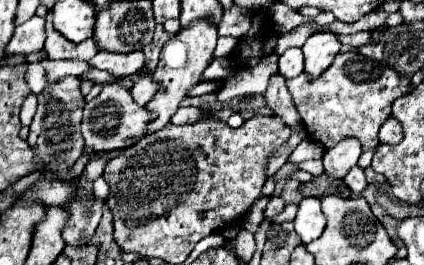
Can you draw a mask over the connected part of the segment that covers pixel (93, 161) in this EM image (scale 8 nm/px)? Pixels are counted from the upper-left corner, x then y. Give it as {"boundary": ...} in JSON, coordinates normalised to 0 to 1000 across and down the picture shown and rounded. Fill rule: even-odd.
{"boundary":[[[304,521],[295,558],[276,558],[276,566],[257,566],[257,574],[219,574],[215,596],[210,596],[210,611],[205,611],[205,626],[200,626],[200,642],[196,642],[196,664],[200,664],[205,679],[229,679],[229,672],[243,657],[248,619],[252,619],[262,596],[276,596],[281,581],[290,581],[318,528],[323,528],[323,521]]]}

